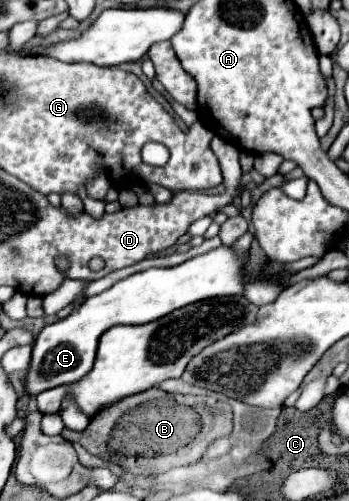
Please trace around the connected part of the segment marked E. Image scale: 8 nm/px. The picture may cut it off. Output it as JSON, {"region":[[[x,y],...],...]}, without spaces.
{"region":[[[227,247],[213,249],[205,255],[189,259],[177,267],[169,269],[149,269],[137,275],[131,275],[111,289],[87,297],[73,313],[61,321],[47,325],[33,343],[33,357],[25,379],[27,395],[35,397],[45,389],[53,389],[65,383],[79,381],[95,361],[97,341],[103,331],[113,325],[141,325],[155,321],[179,307],[185,307],[195,301],[221,297],[221,295],[241,295],[247,279],[243,277],[243,259]]]}

